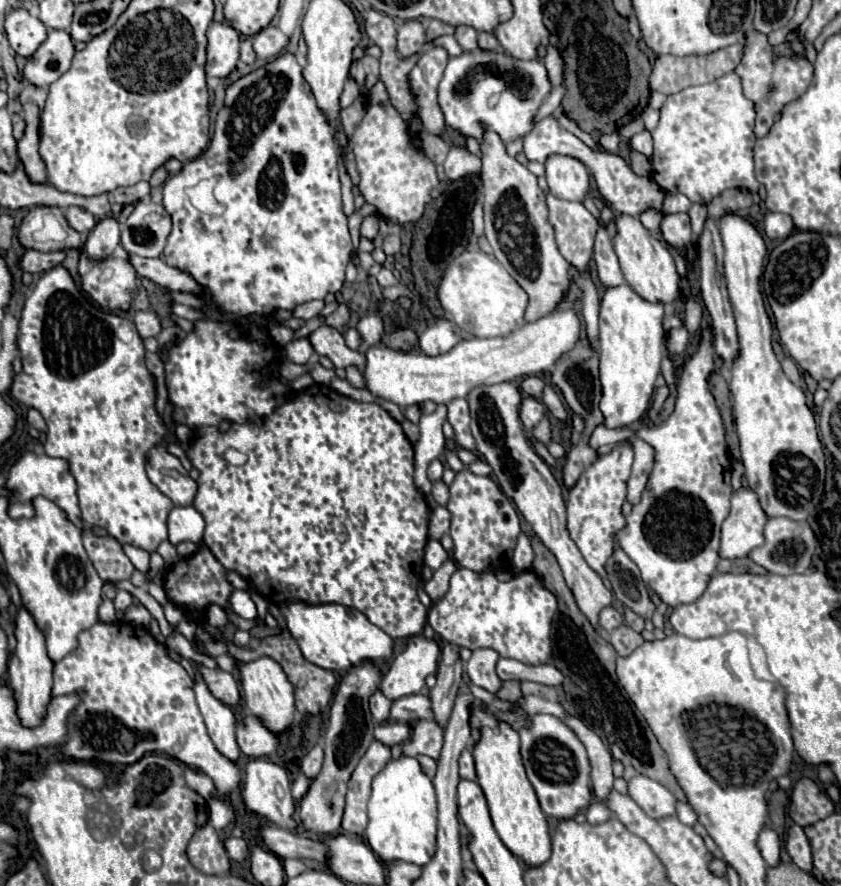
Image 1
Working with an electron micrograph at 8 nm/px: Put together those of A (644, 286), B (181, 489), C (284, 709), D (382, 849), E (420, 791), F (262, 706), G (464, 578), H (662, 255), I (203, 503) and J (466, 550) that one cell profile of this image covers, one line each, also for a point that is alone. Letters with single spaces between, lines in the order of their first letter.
A H
B
C F
D E
G
I
J

